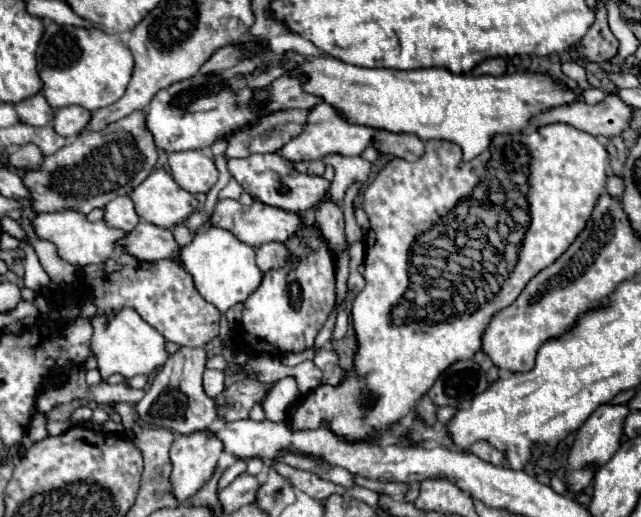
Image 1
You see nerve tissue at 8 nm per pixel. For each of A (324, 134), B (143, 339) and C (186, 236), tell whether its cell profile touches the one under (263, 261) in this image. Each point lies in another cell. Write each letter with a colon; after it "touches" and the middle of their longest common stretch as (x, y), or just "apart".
A: apart
B: apart
C: apart

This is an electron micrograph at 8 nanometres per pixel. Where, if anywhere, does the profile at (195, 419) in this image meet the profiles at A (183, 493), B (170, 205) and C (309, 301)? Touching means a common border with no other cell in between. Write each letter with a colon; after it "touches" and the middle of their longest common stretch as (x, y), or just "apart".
A: touches (193, 432)
B: apart
C: apart

